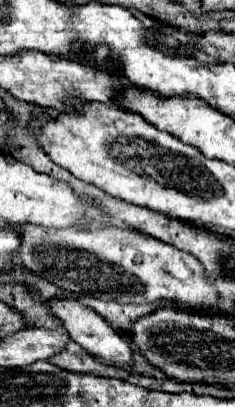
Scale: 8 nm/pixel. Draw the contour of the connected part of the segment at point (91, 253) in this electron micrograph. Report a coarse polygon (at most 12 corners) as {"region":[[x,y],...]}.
{"region":[[17,226],[79,296],[211,308],[197,258],[135,228]]}

